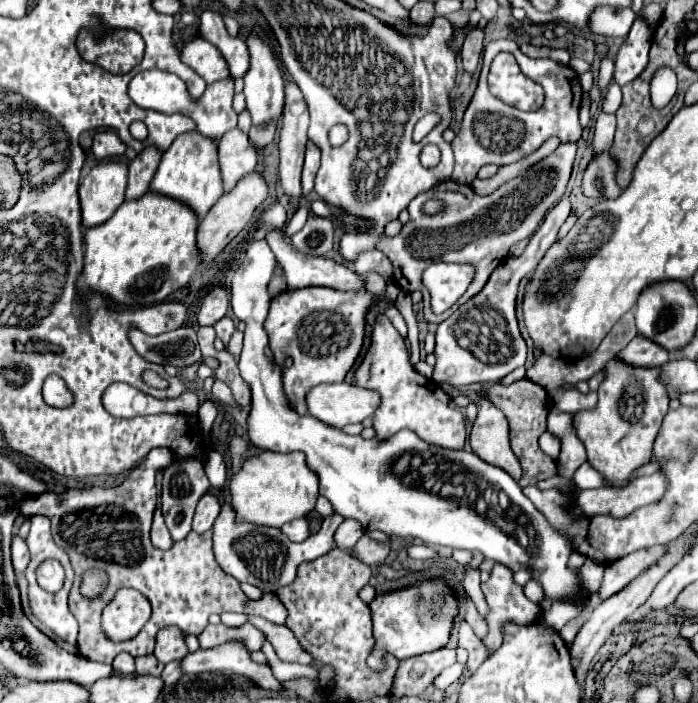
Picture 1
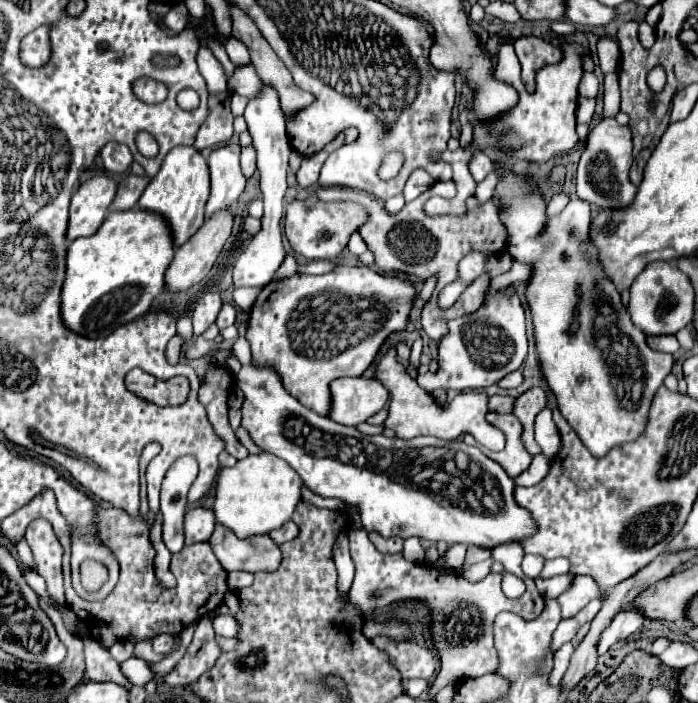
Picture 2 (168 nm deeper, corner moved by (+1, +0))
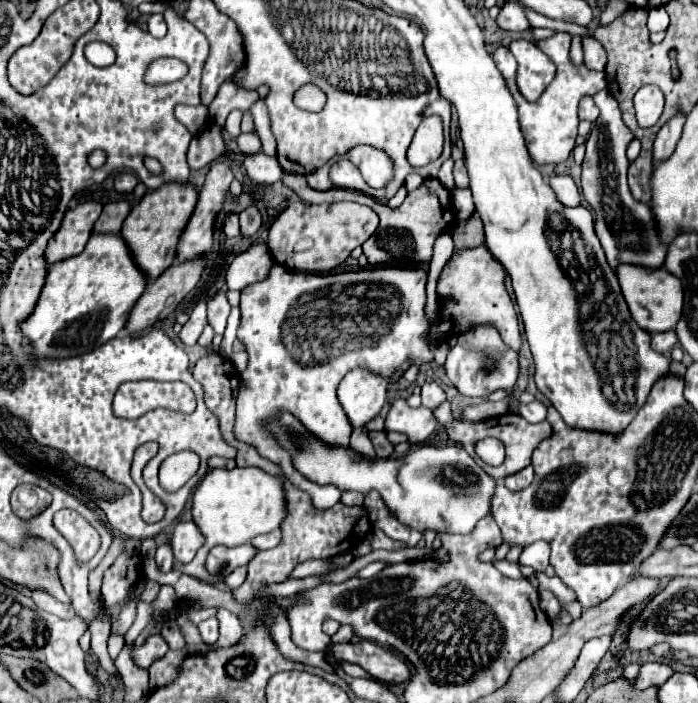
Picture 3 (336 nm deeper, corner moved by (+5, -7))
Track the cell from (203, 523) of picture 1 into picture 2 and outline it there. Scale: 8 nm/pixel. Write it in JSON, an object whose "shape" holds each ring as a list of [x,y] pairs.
{"shape":[[[195,507],[185,513],[185,545],[209,541],[215,527],[215,515],[211,509]]]}

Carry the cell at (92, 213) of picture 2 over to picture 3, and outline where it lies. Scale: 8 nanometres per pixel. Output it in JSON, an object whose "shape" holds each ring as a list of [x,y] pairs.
{"shape":[[[87,200],[83,204],[77,204],[73,210],[67,210],[61,222],[61,228],[49,240],[47,250],[45,250],[45,258],[49,264],[75,256],[85,248],[93,232],[93,224],[97,222],[101,214],[101,208],[103,206],[99,202]]]}

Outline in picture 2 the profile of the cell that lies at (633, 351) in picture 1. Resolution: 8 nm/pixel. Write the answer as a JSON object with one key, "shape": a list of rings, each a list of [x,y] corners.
{"shape":[[[657,335],[657,337],[647,337],[647,343],[655,351],[663,353],[675,353],[679,349],[679,341],[675,335]]]}

